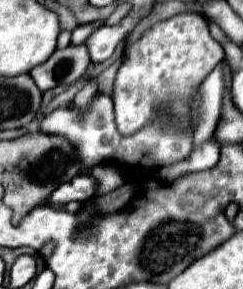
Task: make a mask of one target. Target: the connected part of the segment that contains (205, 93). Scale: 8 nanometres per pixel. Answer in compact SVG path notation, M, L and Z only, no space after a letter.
M226 57L218 63L216 69L212 69L212 73L208 75L208 79L204 79L200 93L202 93L202 103L200 103L200 125L196 129L196 137L194 137L194 147L198 147L200 143L204 143L206 139L210 139L214 135L216 129L216 121L218 115L222 111L224 105L224 71L222 67Z

